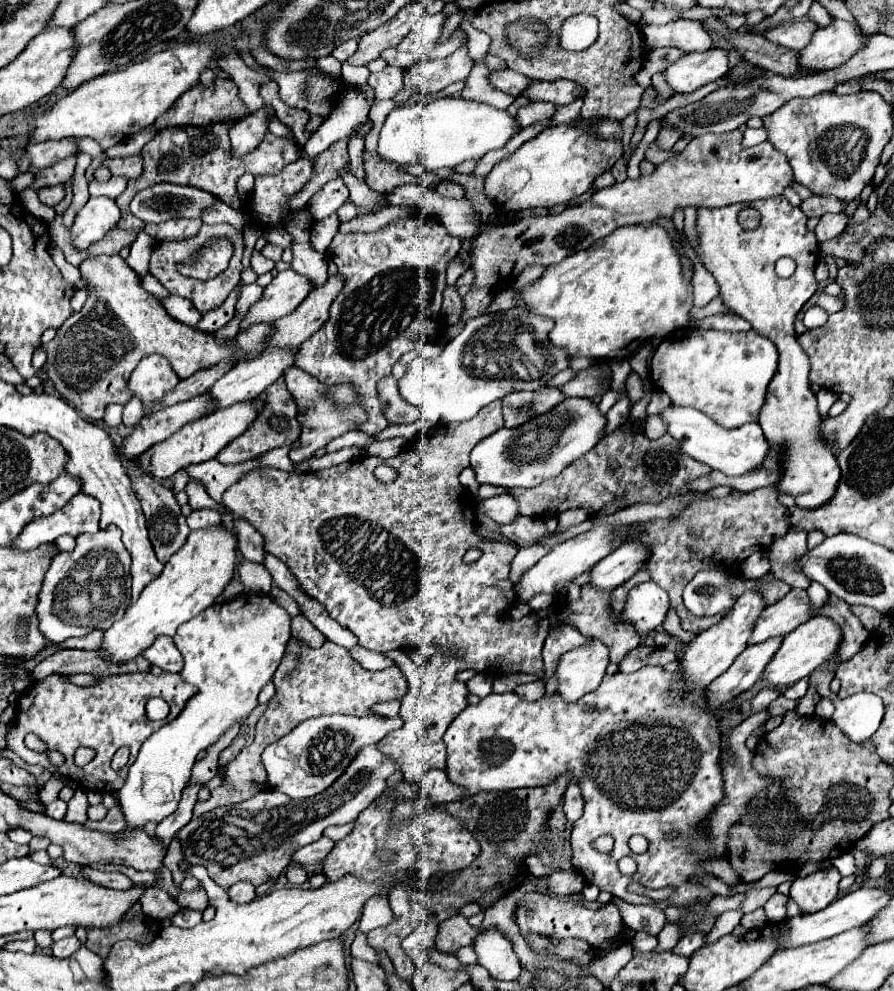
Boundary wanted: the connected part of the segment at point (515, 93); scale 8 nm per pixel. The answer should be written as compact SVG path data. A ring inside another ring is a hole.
M504 69L504 71L492 71L490 73L490 83L494 87L498 87L500 91L506 91L512 97L520 97L524 93L524 89L532 83L530 79L526 79L524 75L512 71L512 69Z

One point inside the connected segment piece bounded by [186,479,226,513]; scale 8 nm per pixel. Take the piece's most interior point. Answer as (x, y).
(199, 499)

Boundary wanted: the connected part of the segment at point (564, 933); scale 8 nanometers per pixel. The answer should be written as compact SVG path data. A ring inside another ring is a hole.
M528 893L523 901L520 901L515 913L515 919L522 935L540 933L540 935L546 935L546 937L552 937L552 939L580 937L580 939L586 939L592 945L592 949L596 949L604 939L622 937L622 931L624 931L622 917L620 917L614 903L604 905L604 907L594 911L594 909L588 909L588 907L584 907L580 903L560 901L560 899L542 895L542 893ZM528 909L532 909L532 913L528 913Z

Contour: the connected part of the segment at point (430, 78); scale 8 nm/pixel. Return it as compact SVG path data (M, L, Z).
M460 47L446 59L414 63L404 69L404 87L394 95L396 107L404 105L414 95L432 95L456 81L466 81L472 69L468 49Z

